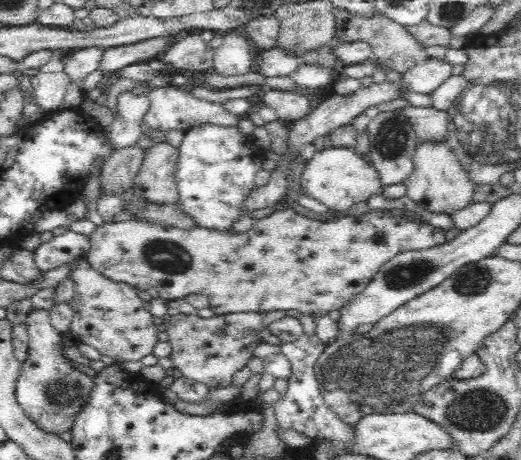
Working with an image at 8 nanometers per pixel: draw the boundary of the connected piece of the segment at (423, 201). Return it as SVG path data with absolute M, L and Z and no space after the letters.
M419 141L412 155L413 169L404 181L406 196L416 201L422 208L435 213L447 213L472 203L473 182L468 178L455 152L445 141Z

